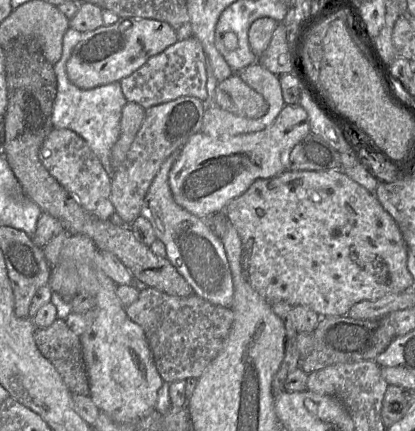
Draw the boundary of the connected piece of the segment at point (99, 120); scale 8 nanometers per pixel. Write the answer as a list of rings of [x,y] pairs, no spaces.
[[[70,27],[64,34],[61,57],[54,64],[57,93],[53,105],[52,121],[55,128],[70,129],[80,135],[99,157],[106,172],[112,174],[111,150],[119,138],[122,109],[128,101],[119,82],[112,82],[92,89],[81,89],[69,80],[66,63],[81,37],[82,32]]]

